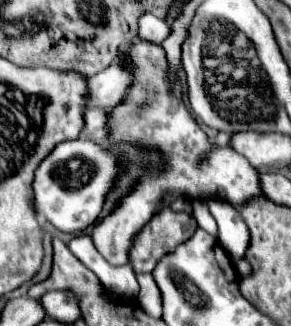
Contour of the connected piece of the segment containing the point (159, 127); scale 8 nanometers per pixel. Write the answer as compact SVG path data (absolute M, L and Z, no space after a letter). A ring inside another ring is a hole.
M137 40L135 54L143 58L143 62L151 62L151 58L159 58L159 62L153 66L147 66L143 70L143 82L135 82L135 90L131 90L133 100L127 98L123 106L117 106L111 110L111 128L109 138L117 144L133 144L143 150L155 148L161 150L165 156L165 170L161 170L153 178L143 178L135 190L123 198L123 204L109 214L105 220L95 224L91 230L91 238L99 254L111 262L113 266L121 266L129 260L129 250L133 246L135 234L151 220L153 212L161 206L167 206L175 198L223 198L231 202L233 206L243 206L255 196L263 196L259 174L255 168L249 166L245 158L239 158L231 146L225 148L213 148L209 144L207 134L199 128L195 118L187 112L181 90L175 92L169 86L167 78L167 60L165 52L159 44ZM207 154L205 160L201 156ZM165 194L169 194L165 200L161 200Z

